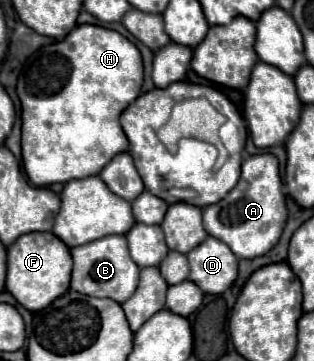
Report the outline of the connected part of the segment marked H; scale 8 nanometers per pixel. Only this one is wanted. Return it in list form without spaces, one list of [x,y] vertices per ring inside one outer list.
[[[77,25],[65,39],[35,51],[23,65],[17,81],[23,121],[23,167],[37,187],[65,183],[97,175],[113,155],[127,151],[129,139],[119,125],[123,109],[137,99],[143,85],[143,61],[139,49],[121,33],[99,25]]]

